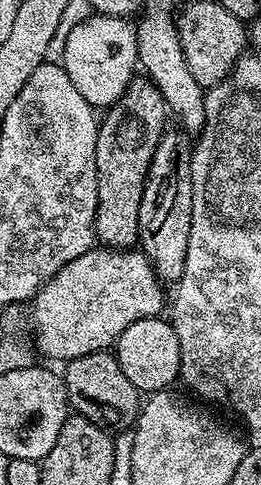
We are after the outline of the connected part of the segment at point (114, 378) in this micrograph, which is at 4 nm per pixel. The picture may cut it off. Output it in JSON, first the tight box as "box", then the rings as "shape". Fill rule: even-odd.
{"box":[61,350,141,432],"shape":[[[106,350],[89,352],[89,356],[74,358],[71,362],[66,363],[64,370],[67,371],[62,371],[61,377],[67,389],[67,401],[70,409],[78,417],[87,418],[93,424],[112,432],[127,432],[134,427],[141,409],[141,392],[137,388],[133,388],[133,384],[129,384],[125,372],[121,372],[121,364],[117,364],[114,353]]]}

